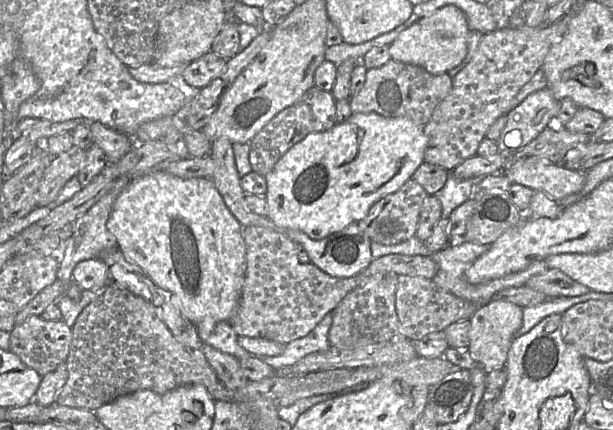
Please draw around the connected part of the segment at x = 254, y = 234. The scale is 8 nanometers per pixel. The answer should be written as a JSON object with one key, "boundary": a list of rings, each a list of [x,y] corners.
{"boundary":[[[247,226],[243,227],[242,234],[246,246],[245,279],[237,309],[229,319],[229,324],[238,336],[265,338],[284,345],[306,336],[350,292],[379,273],[394,272],[398,275],[433,279],[438,271],[438,264],[429,256],[388,254],[373,258],[367,268],[352,277],[333,277],[320,270],[312,262],[301,263],[294,248],[294,242],[279,232],[260,226]]]}

